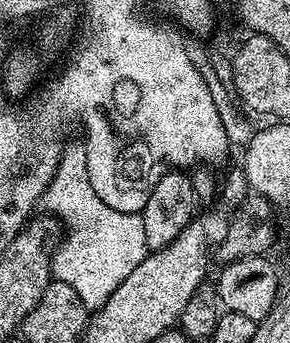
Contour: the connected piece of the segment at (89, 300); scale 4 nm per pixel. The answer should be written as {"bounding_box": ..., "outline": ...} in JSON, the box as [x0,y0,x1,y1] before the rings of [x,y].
{"bounding_box":[40,139,148,310],"outline":[[[85,139],[74,140],[62,152],[58,165],[53,165],[49,184],[40,192],[40,201],[51,217],[66,223],[62,245],[53,249],[50,270],[53,279],[68,282],[87,310],[97,310],[112,298],[112,290],[144,262],[148,249],[144,242],[144,222],[137,212],[112,210],[100,202],[90,181],[90,163],[86,157]]]}

